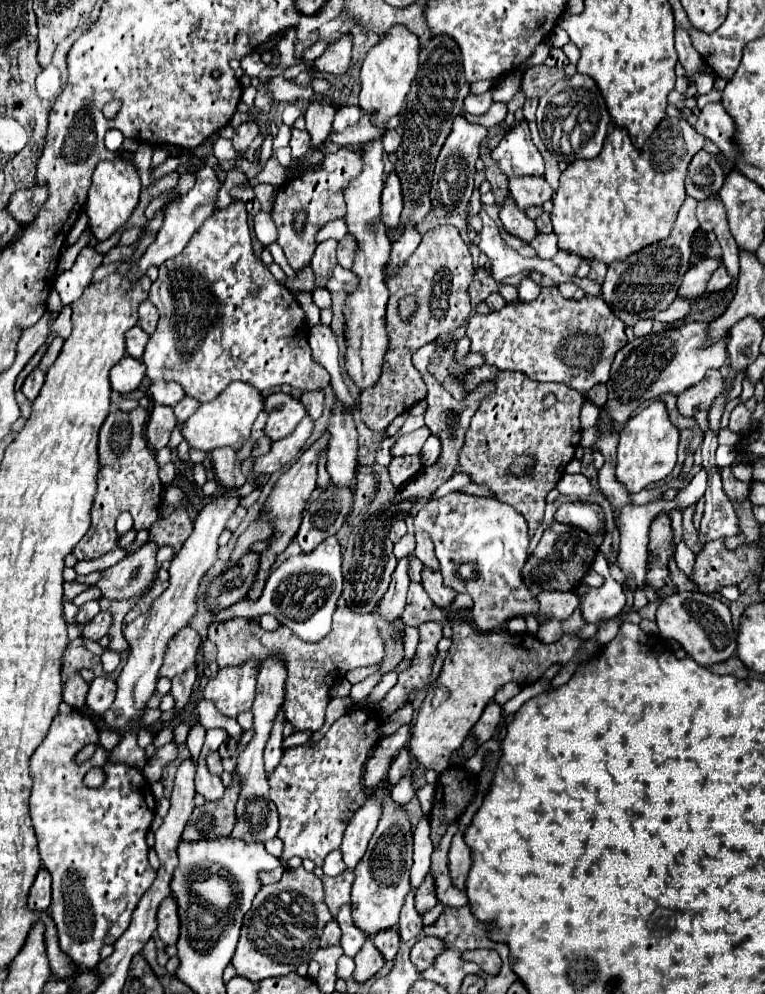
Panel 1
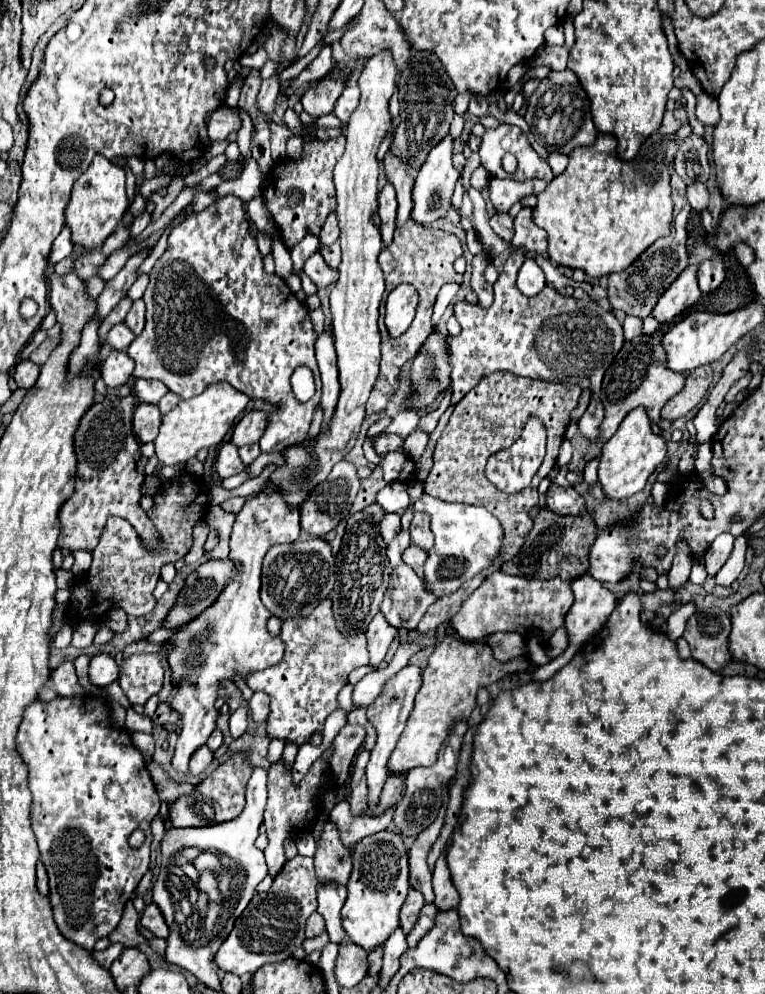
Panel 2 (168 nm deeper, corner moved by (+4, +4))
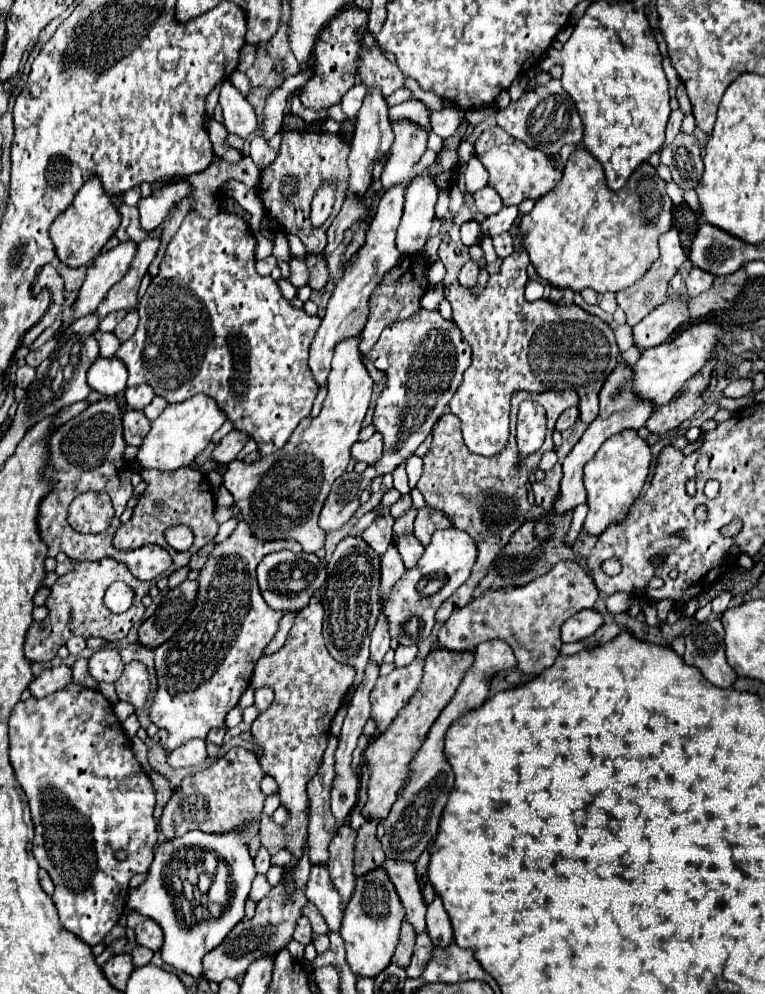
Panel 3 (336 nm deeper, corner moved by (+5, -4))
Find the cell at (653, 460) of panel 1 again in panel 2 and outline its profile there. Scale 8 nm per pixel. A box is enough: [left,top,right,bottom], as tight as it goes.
[598,407,666,499]

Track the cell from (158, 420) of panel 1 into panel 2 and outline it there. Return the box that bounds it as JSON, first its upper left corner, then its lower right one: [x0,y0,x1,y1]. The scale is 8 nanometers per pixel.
[134,403,162,443]

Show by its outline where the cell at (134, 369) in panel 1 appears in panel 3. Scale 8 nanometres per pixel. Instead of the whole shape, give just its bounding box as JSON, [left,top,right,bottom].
[87,357,127,397]

